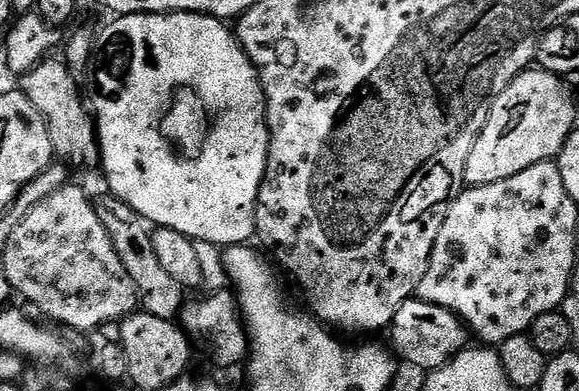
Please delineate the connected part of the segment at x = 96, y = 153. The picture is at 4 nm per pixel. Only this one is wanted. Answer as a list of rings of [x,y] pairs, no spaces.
[[[49,57],[27,71],[19,80],[18,87],[26,97],[30,97],[30,105],[34,105],[38,113],[42,113],[50,129],[53,152],[59,158],[61,155],[65,159],[61,160],[73,168],[76,166],[96,169],[100,167],[100,141],[96,137],[94,116],[86,106],[81,84],[79,87],[74,78],[76,77],[63,58]]]

